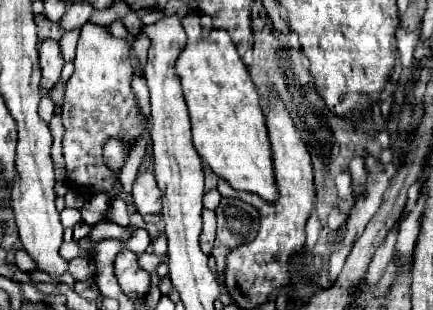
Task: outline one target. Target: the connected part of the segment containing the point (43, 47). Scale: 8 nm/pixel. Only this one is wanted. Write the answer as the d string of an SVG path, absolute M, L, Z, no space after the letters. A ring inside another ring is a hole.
M52 39L40 43L40 65L42 65L42 91L52 91L60 79L60 71L64 65L60 45Z

